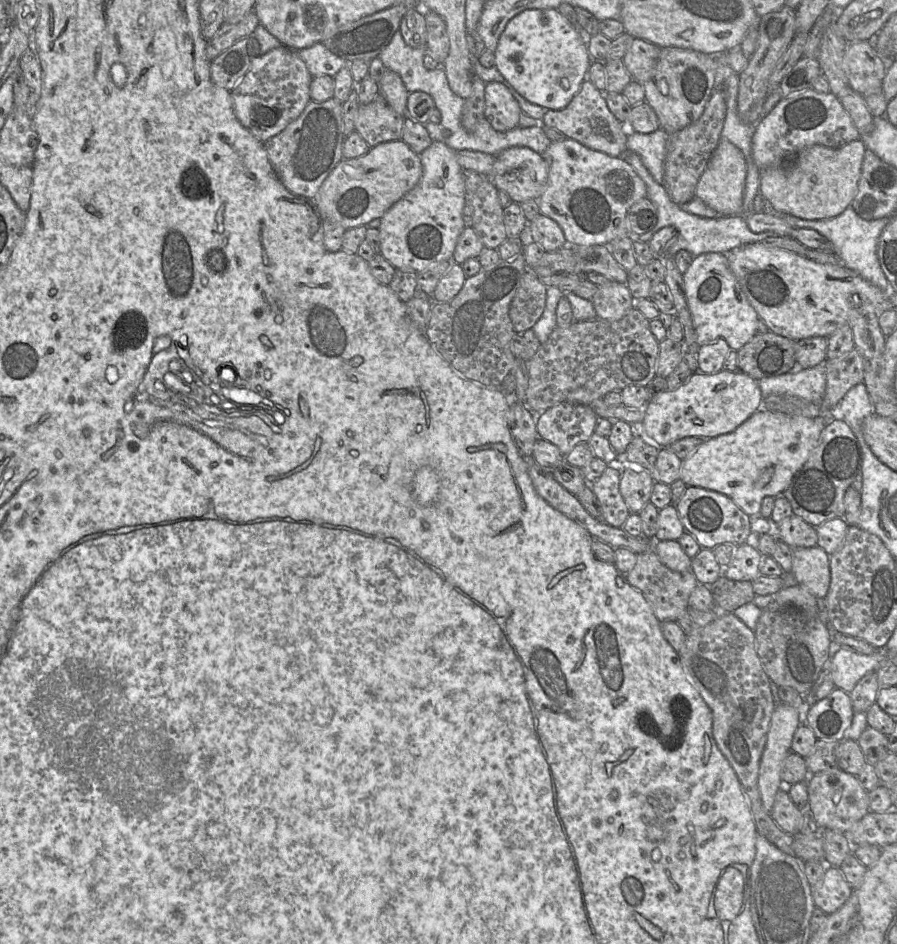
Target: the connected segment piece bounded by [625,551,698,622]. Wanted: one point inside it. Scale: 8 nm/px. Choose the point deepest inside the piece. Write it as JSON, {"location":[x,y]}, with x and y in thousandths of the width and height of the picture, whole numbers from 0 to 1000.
{"location":[744,627]}

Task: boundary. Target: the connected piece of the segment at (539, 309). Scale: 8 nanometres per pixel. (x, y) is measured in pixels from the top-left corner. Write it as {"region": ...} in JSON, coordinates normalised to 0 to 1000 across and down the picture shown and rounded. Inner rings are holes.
{"region":[[[589,285],[581,296],[567,327],[574,353],[594,349],[606,331],[609,316],[610,303],[600,296],[593,285]]]}

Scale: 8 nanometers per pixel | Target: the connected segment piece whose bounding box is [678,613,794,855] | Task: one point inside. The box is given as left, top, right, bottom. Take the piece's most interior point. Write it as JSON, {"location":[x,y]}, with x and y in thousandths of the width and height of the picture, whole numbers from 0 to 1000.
{"location":[803,698]}

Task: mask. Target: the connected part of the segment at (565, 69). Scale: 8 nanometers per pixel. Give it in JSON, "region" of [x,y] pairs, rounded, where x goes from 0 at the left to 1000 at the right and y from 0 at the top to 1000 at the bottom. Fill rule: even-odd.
{"region":[[[590,10],[572,18],[556,39],[552,71],[591,109],[610,117],[630,114],[644,99],[661,65],[654,48],[621,10]]]}

